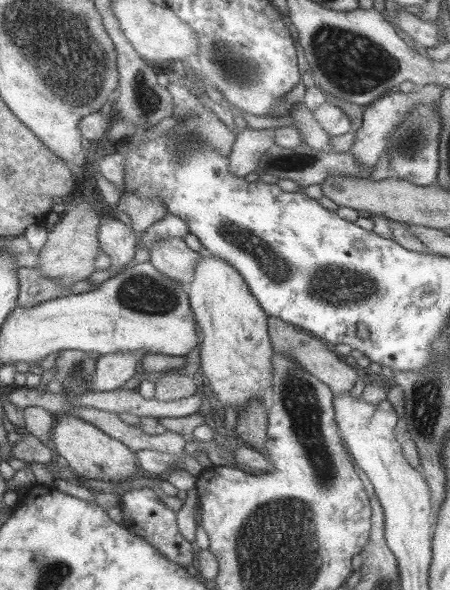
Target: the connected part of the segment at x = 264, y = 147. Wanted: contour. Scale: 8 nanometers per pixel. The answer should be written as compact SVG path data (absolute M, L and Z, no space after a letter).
M274 128L250 130L236 136L229 153L230 169L241 178L256 172L260 158L275 144Z

